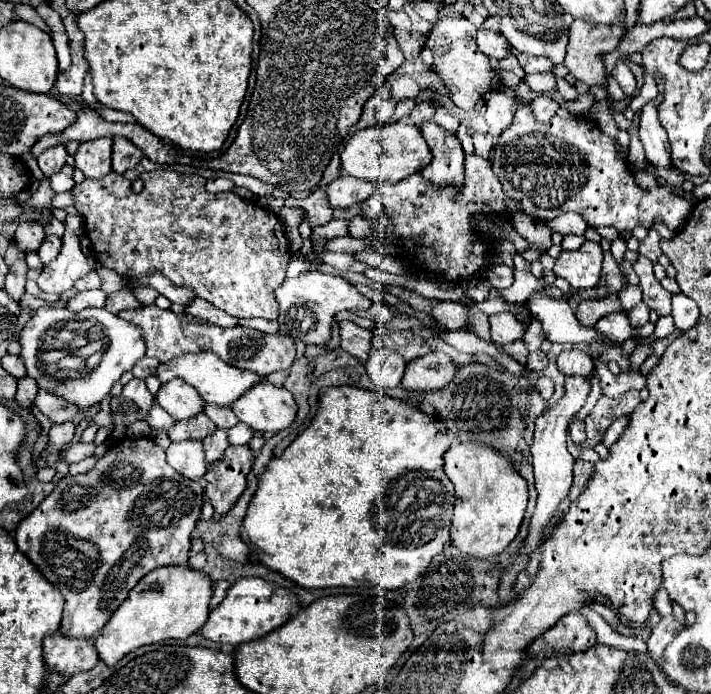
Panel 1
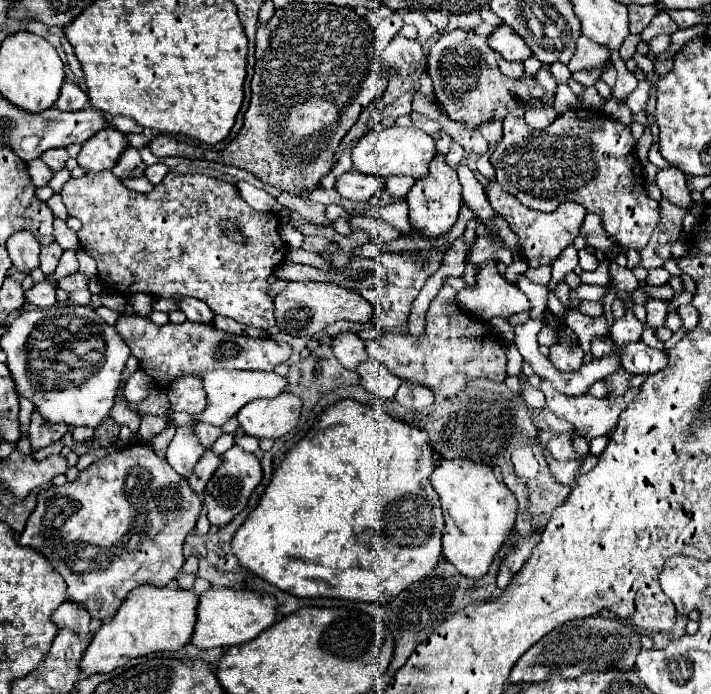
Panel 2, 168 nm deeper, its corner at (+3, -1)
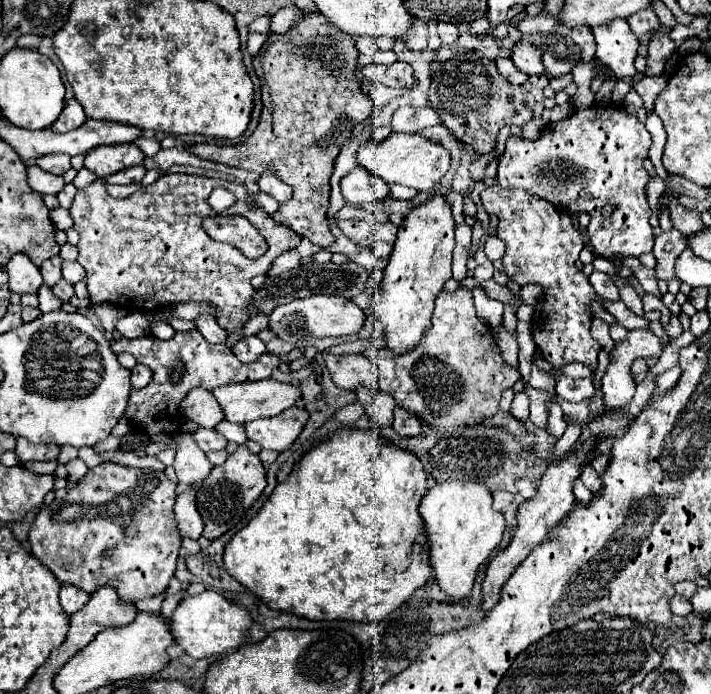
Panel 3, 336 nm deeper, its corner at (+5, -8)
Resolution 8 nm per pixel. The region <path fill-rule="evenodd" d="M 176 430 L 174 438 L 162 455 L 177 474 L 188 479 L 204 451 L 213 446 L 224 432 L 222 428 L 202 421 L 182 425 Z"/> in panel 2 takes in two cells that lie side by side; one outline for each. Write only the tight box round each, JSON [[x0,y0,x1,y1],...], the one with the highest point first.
[[193,421,224,449],[162,423,206,479]]

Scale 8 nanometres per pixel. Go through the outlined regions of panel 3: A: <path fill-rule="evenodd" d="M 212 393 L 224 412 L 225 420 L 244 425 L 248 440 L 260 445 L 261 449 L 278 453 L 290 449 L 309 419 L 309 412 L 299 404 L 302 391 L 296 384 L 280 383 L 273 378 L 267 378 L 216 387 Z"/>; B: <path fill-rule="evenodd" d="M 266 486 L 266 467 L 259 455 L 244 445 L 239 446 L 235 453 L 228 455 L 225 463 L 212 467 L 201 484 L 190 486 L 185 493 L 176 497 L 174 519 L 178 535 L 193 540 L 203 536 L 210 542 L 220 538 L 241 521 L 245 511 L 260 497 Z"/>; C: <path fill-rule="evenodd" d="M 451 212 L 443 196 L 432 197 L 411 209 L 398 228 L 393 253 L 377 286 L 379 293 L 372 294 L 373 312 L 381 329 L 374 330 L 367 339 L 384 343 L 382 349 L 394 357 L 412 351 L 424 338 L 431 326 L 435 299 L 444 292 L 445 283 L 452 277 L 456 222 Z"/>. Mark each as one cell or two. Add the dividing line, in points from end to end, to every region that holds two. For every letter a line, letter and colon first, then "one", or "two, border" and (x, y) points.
A: two, border (298, 404), (296, 403), (272, 417), (259, 417), (243, 424)
B: two, border (197, 486), (195, 488), (195, 506), (203, 524), (202, 535)
C: one

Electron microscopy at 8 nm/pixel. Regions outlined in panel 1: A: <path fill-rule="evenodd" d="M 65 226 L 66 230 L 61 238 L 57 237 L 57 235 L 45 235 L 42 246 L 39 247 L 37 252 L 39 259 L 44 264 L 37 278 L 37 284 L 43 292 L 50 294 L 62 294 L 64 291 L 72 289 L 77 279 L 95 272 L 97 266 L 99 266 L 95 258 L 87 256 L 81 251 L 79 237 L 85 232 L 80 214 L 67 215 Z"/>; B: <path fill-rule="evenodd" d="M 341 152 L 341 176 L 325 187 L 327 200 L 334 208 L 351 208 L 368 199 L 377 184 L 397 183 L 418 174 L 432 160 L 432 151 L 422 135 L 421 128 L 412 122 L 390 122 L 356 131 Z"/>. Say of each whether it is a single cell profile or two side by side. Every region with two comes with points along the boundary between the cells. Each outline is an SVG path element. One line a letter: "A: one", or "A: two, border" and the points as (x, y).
A: two, border (61, 238), (62, 243), (58, 254), (44, 265)
B: two, border (341, 174), (344, 173), (363, 178), (376, 184)

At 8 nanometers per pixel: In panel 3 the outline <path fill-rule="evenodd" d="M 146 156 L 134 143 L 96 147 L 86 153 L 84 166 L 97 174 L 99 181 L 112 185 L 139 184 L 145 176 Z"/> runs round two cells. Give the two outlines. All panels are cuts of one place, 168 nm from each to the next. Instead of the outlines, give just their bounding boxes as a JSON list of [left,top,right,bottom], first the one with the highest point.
[[84,143,146,181],[103,166,146,185]]

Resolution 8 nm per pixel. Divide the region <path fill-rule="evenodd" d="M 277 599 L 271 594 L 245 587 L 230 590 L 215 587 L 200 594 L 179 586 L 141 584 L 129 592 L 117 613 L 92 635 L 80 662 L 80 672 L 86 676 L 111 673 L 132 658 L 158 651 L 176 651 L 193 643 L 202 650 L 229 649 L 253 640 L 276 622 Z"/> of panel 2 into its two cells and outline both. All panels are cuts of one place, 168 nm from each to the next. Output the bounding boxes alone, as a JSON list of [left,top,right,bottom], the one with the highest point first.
[[80,584,198,676],[190,587,278,650]]

